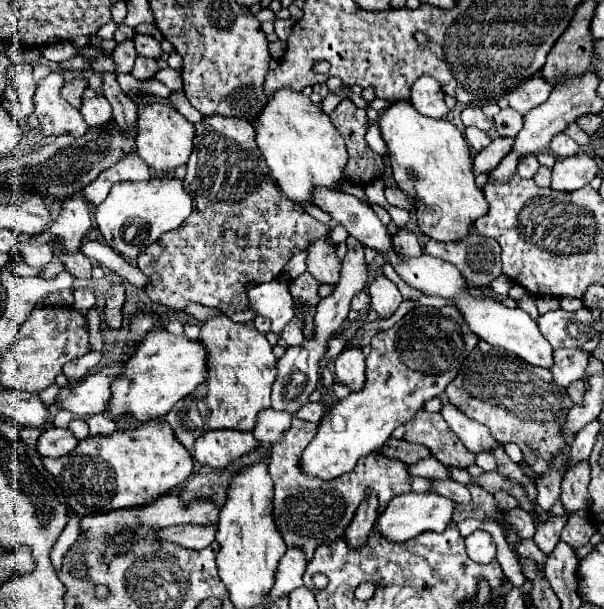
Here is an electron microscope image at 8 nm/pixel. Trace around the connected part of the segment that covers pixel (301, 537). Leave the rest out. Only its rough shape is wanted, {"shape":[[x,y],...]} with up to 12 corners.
{"shape":[[293,418],[271,446],[273,520],[305,560],[345,534],[375,492],[411,492],[401,460],[373,454],[331,482],[299,456],[319,424]]}

